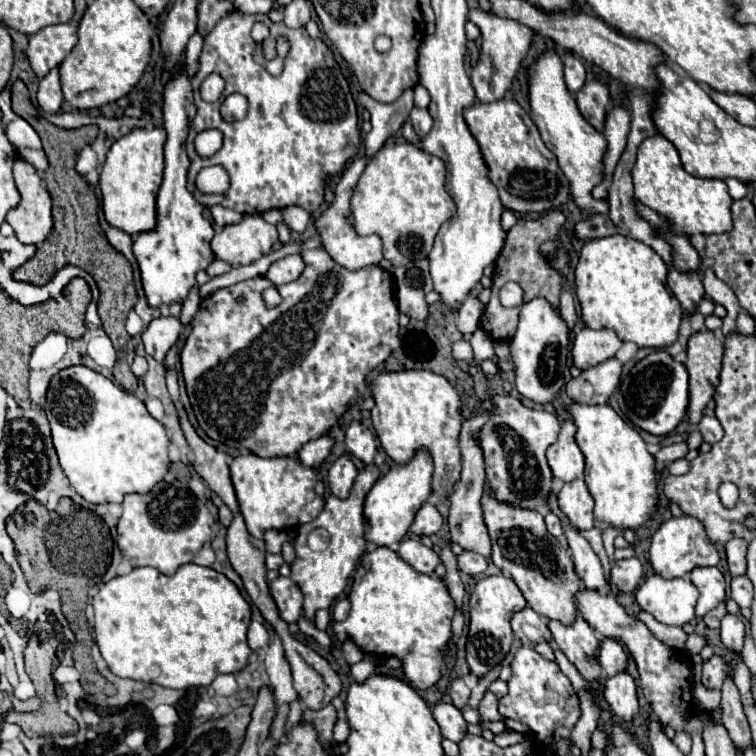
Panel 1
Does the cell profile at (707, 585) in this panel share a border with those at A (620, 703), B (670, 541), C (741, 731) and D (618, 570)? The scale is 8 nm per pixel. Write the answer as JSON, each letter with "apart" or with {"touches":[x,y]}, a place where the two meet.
{"A":"apart","B":{"touches":[700,566]},"C":"apart","D":"apart"}

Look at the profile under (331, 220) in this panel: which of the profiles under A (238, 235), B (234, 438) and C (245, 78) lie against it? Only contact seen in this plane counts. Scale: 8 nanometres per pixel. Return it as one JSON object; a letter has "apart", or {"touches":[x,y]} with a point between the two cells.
{"A":"apart","B":{"touches":[344,266]},"C":{"touches":[348,163]}}

